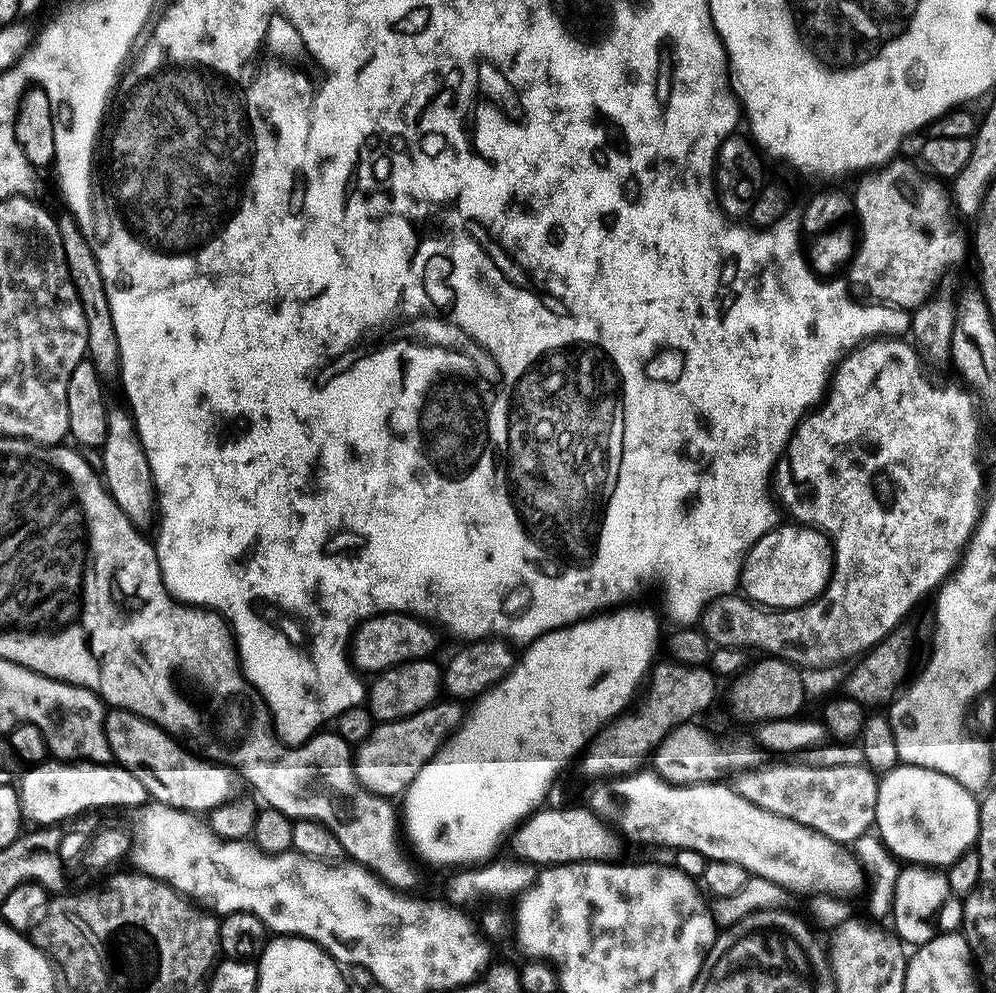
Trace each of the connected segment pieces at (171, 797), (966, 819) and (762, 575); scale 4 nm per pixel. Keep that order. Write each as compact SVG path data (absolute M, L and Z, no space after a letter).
M109 707L103 715L106 742L112 751L111 759L120 767L136 773L145 788L151 790L153 801L184 808L188 812L208 814L229 799L227 767L201 758L163 728L124 708Z
M899 763L883 773L882 803L878 808L874 828L881 843L897 861L926 866L949 866L955 863L964 850L975 845L979 813L980 805L977 797L967 792L958 782L954 782L954 778L946 774L938 774L929 768Z
M795 523L771 528L745 557L738 584L752 603L773 610L801 608L815 600L828 584L834 559L829 537L819 527Z

